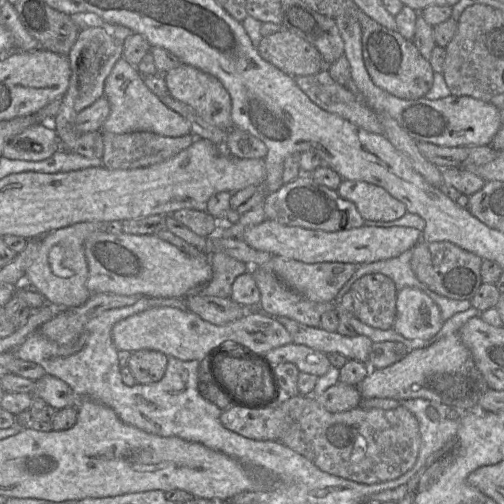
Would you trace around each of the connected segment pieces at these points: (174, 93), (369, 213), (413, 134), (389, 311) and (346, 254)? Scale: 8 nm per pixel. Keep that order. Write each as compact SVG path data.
M183 63L162 75L169 94L173 98L188 105L202 119L218 128L226 131L234 128L231 118L231 97L217 78L198 68Z
M343 179L336 191L340 197L355 204L367 221L389 222L407 213L404 203L382 187L371 183Z
M349 15L339 16L335 21L344 42L344 55L350 65L351 81L362 94L364 103L374 113L387 113L416 142L426 142L443 147L490 146L500 128L500 114L494 105L466 96L450 95L438 100L426 98L404 100L389 94L372 82L366 70L360 23Z
M367 274L352 285L349 293L353 298L353 316L373 328L392 329L398 293L392 279L384 274Z
M266 219L262 223L246 229L241 240L256 250L308 264L342 262L366 265L399 256L406 250L413 248L421 240L421 236L422 232L412 227L361 226L349 230L326 232L286 226Z

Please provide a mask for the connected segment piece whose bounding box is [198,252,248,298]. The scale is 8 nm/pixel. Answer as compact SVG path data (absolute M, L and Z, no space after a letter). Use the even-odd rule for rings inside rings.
M223 252L210 256L213 277L200 287L200 295L230 298L235 279L248 270L248 266Z

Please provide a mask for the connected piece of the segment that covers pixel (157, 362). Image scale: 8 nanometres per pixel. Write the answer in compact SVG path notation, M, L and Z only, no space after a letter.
M142 349L131 353L128 368L138 384L160 381L166 371L168 356L162 352Z

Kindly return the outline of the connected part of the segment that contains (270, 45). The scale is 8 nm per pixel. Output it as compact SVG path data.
M287 30L263 37L256 49L265 61L293 78L326 69L318 50Z

